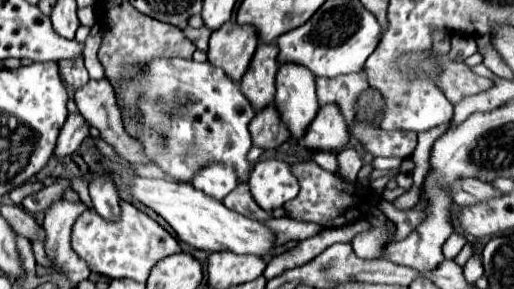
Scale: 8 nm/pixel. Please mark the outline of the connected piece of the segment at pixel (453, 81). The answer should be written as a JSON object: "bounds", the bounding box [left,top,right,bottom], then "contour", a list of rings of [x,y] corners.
{"bounds":[434,54,494,104],"contour":[[[434,54],[434,56],[444,66],[444,72],[440,74],[438,84],[452,104],[460,102],[464,96],[478,94],[494,86],[490,78],[482,78],[474,74],[464,62],[452,62],[448,56],[440,56],[440,54]]]}

